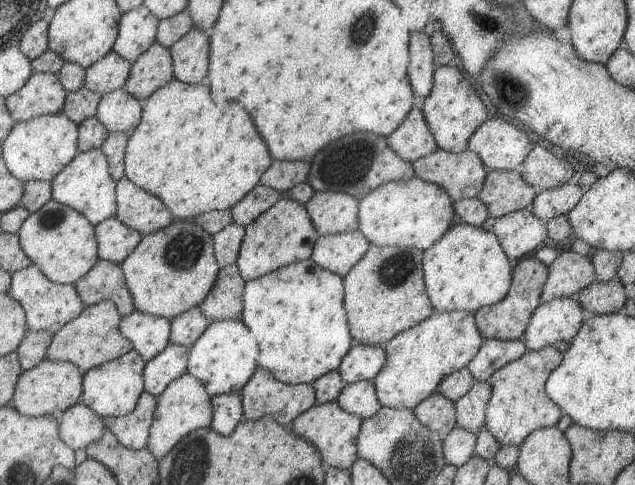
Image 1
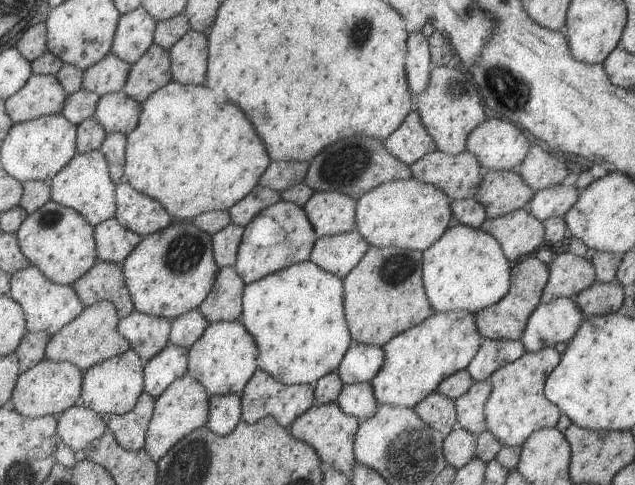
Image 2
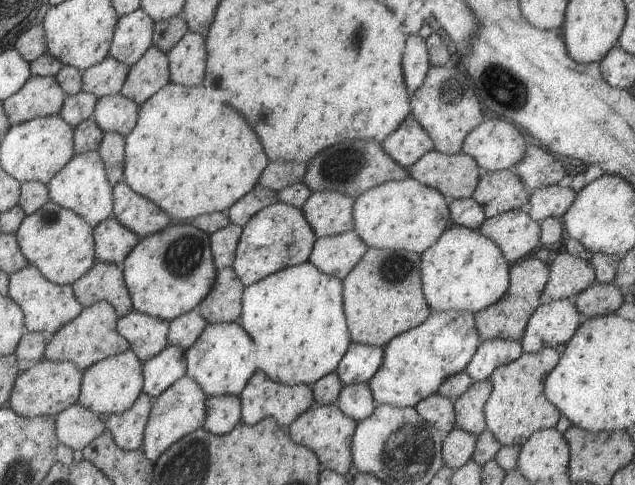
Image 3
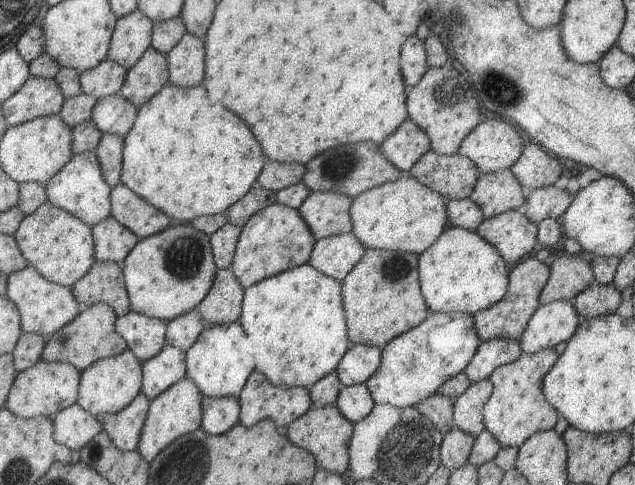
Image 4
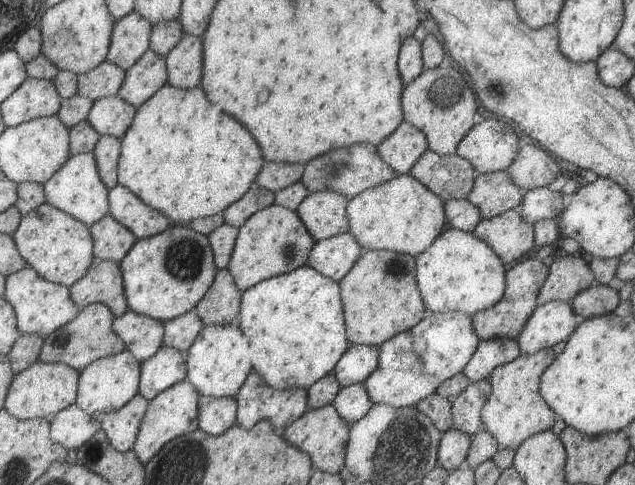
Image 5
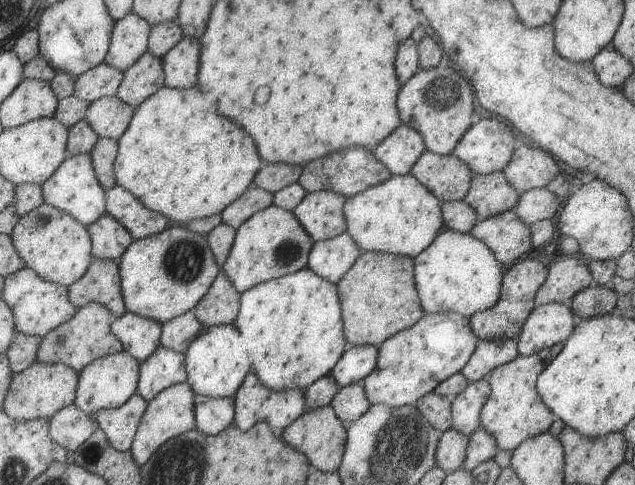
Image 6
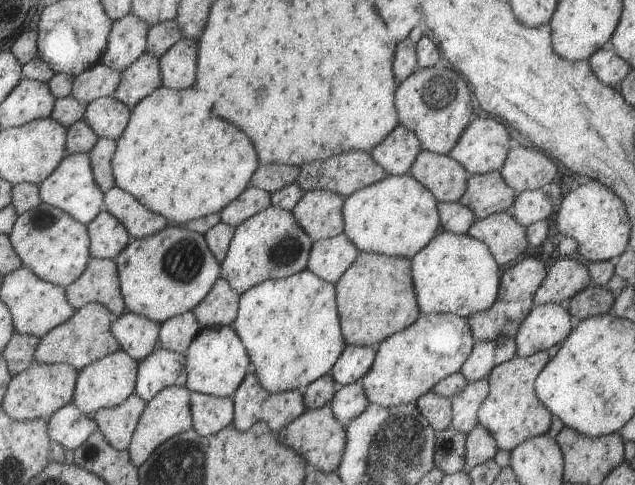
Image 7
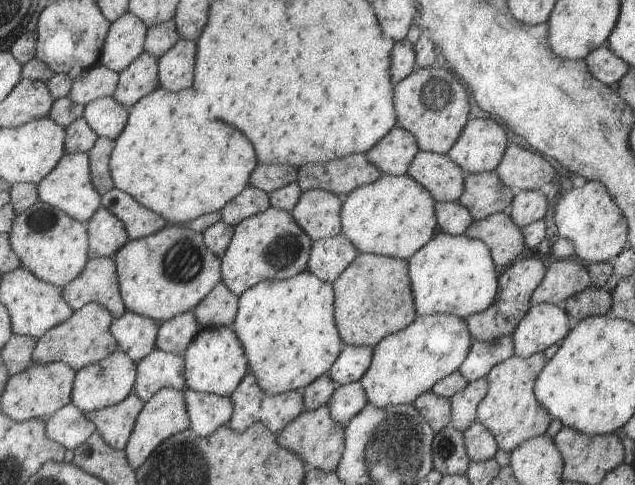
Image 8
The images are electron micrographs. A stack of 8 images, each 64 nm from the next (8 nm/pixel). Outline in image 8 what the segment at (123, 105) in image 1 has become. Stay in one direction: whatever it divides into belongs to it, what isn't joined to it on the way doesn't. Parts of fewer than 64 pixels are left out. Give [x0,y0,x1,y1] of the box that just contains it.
[82,96,128,141]

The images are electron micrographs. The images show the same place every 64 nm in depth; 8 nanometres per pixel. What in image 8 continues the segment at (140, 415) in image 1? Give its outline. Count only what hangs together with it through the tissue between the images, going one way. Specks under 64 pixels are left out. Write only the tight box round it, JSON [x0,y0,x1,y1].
[84,392,144,450]

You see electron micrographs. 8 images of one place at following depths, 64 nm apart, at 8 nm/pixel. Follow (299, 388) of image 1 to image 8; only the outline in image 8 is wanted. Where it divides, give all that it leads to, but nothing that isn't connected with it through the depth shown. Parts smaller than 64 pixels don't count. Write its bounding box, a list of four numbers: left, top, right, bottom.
[225,372,305,435]

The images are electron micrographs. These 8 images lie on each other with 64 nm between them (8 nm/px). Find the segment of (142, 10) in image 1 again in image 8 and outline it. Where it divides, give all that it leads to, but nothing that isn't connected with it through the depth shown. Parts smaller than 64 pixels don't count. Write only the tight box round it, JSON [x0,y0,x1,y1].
[97,11,147,72]

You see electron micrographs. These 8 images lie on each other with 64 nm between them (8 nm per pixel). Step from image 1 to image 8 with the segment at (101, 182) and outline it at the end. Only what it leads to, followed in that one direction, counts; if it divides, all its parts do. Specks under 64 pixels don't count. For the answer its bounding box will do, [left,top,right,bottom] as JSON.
[37,153,100,223]

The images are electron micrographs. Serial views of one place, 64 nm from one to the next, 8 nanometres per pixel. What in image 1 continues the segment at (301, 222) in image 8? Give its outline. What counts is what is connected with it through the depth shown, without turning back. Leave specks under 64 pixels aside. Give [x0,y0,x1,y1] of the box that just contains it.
[304,192,358,237]

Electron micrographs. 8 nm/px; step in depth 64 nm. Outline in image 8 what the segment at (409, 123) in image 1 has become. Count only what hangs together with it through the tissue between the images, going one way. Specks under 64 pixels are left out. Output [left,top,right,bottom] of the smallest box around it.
[365,127,418,175]

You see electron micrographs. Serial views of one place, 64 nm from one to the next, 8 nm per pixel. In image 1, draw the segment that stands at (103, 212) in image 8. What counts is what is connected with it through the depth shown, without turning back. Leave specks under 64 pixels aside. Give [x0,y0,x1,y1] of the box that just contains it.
[94,217,142,264]

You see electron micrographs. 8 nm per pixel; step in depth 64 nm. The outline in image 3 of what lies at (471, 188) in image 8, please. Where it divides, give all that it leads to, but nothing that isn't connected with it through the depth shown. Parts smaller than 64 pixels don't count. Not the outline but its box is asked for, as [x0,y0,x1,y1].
[470,169,528,218]

